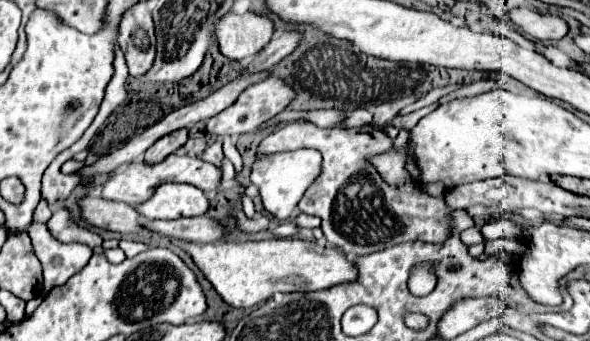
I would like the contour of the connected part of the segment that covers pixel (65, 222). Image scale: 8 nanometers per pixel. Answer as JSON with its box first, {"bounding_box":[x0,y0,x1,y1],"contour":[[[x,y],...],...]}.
{"bounding_box":[47,207,103,249],"contour":[[[59,207],[51,215],[51,219],[47,221],[47,229],[61,243],[75,243],[77,241],[77,243],[83,243],[83,245],[87,245],[91,249],[99,247],[103,243],[103,239],[97,233],[73,223],[73,217],[71,217],[67,207]]]}

